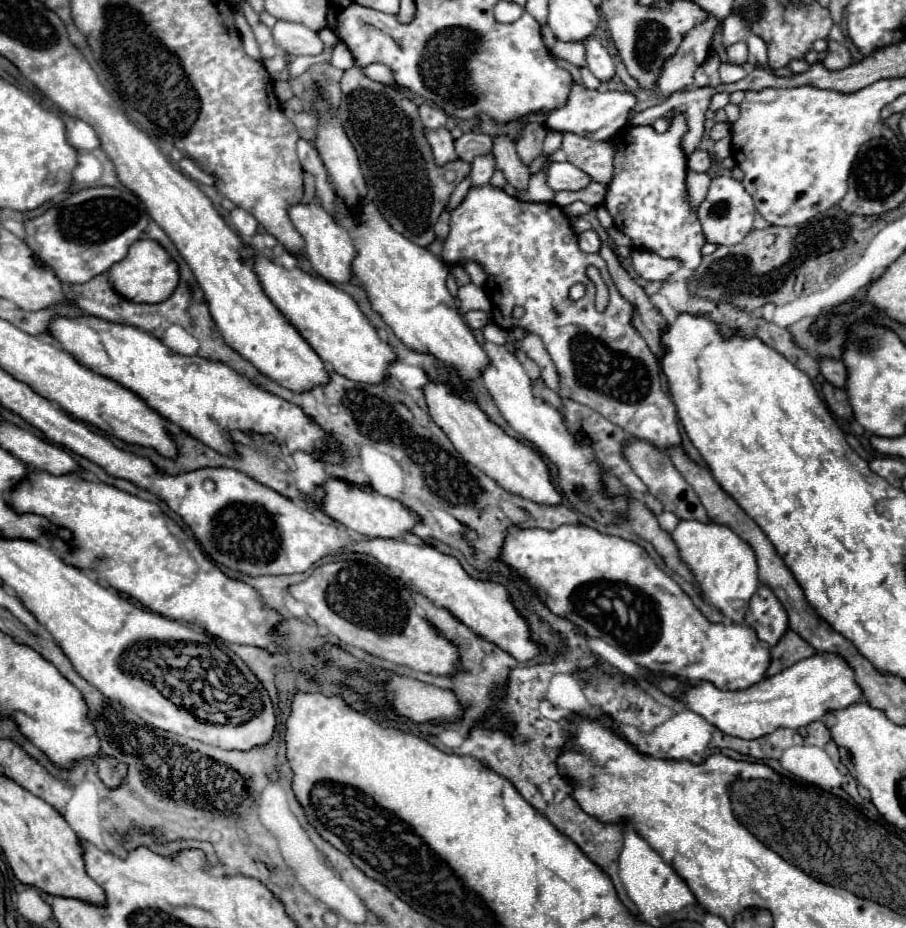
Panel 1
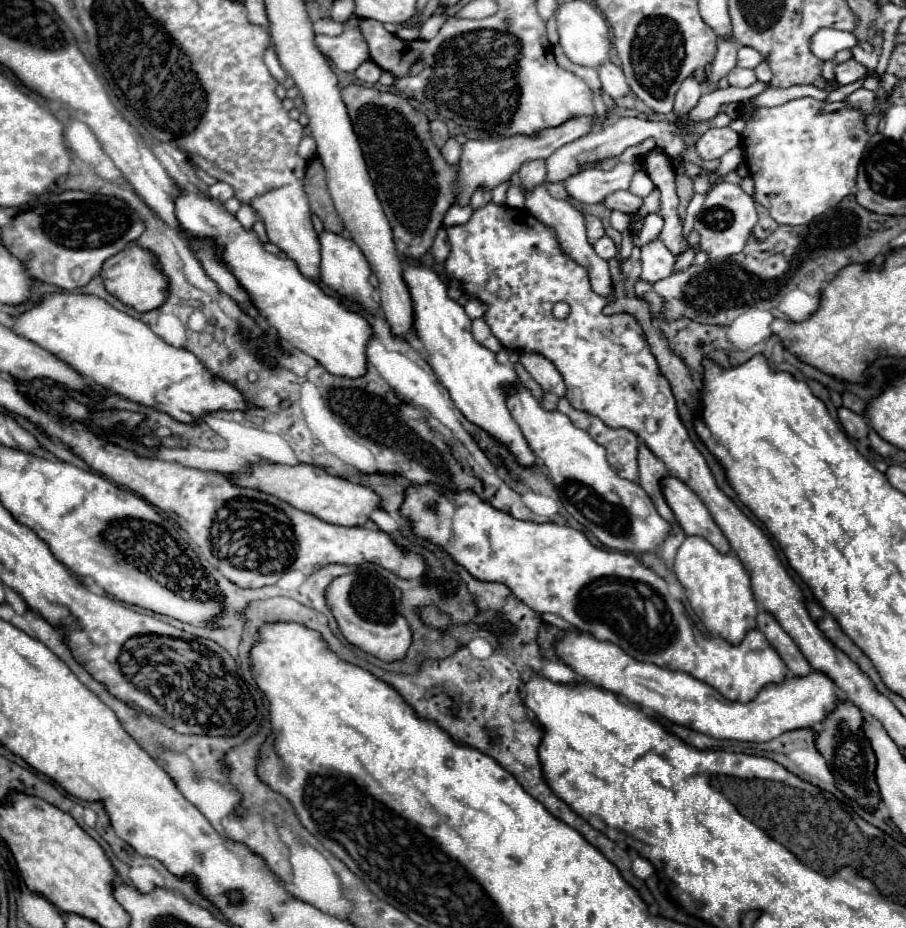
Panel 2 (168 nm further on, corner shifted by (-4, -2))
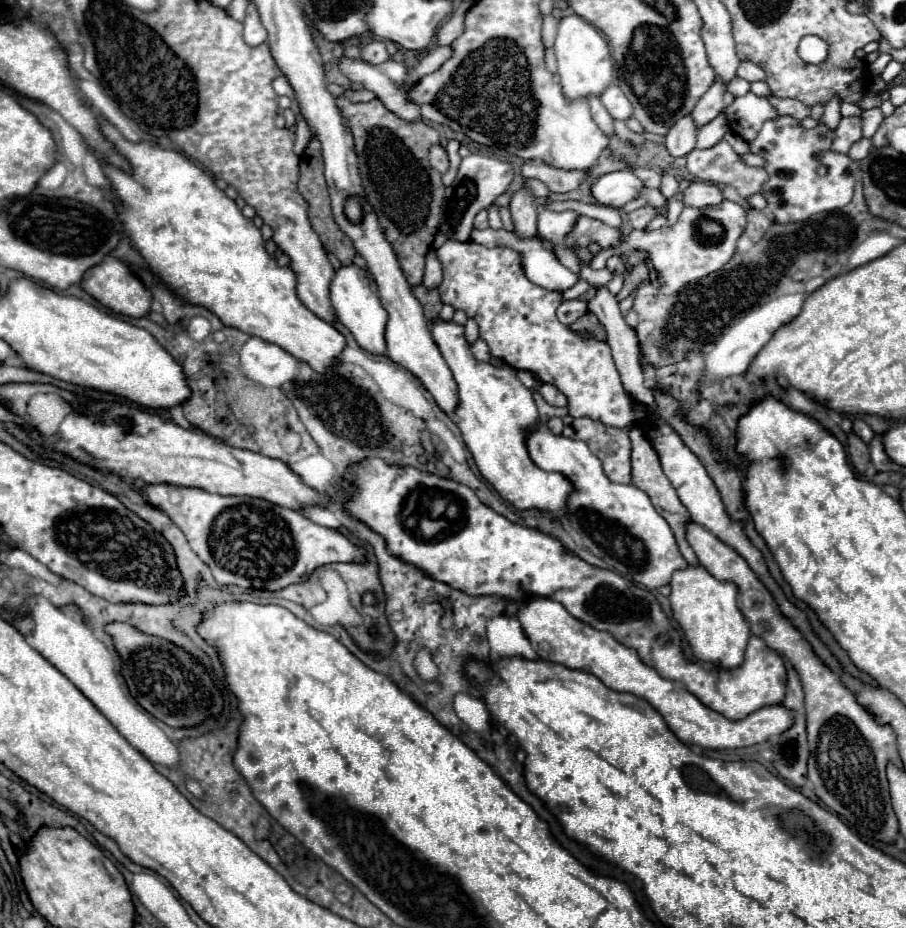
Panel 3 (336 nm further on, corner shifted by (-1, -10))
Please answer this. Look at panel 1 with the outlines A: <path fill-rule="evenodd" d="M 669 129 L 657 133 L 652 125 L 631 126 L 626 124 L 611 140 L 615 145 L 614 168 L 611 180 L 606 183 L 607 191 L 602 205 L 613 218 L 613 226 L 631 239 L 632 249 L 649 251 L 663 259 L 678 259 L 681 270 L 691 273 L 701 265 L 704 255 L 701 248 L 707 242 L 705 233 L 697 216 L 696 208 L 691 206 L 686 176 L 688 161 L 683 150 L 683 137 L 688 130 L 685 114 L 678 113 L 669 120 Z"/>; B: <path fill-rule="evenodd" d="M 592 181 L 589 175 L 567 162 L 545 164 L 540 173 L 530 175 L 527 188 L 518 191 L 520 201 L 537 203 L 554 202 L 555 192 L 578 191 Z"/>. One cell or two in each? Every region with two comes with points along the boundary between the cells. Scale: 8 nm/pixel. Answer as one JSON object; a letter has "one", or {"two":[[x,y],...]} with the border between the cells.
{"A":"one","B":{"two":[[548,164],[545,169],[545,181],[556,191]]}}

